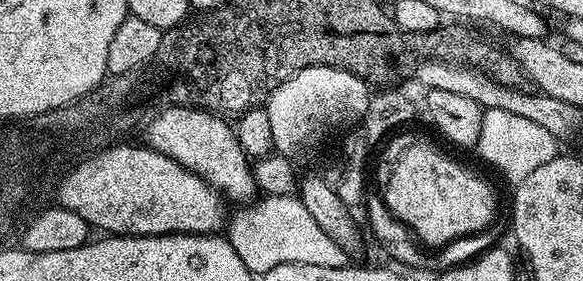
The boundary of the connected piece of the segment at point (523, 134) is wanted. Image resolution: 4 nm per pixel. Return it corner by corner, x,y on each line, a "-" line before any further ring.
492,109
483,110
476,151
482,154
484,162
491,163
496,170
502,171
510,185
516,185
524,181
528,173
556,158
560,153
560,143
552,133
548,133
548,129
540,129
540,125
527,121
525,117
516,117
516,113
504,113
504,109

